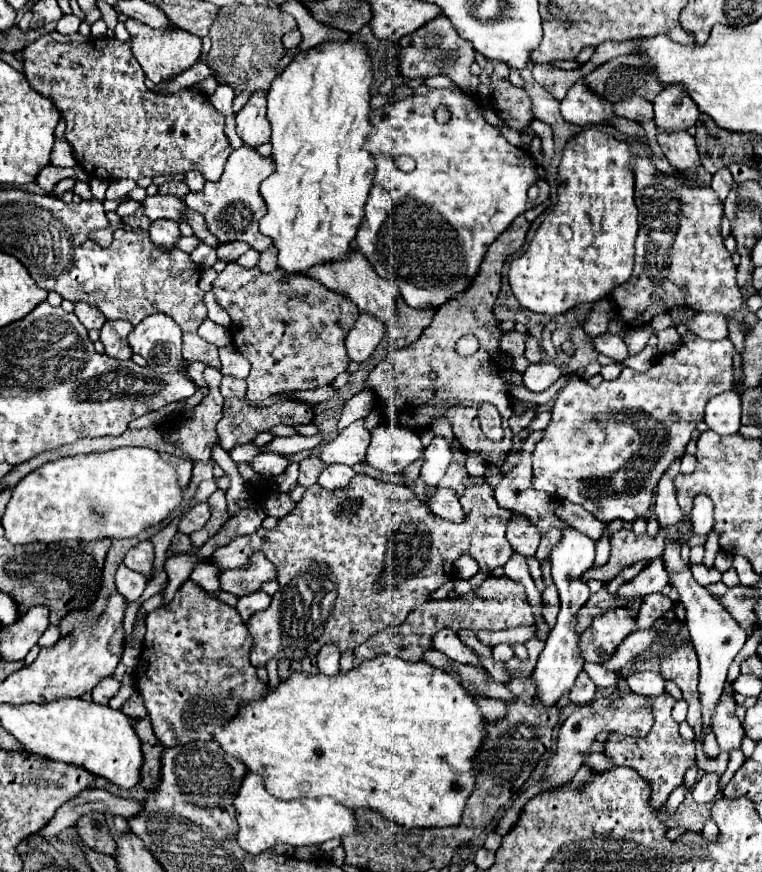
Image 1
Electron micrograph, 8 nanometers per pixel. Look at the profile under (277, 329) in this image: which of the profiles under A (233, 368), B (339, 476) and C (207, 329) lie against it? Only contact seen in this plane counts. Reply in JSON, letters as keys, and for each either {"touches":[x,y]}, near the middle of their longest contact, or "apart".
{"A":{"touches":[243,357]},"B":"apart","C":{"touches":[230,336]}}

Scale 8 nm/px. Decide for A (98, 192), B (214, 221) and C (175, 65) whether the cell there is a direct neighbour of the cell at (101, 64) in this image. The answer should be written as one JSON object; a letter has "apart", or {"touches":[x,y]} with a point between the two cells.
{"A":{"touches":[99,179]},"B":{"touches":[222,171]},"C":{"touches":[137,59]}}

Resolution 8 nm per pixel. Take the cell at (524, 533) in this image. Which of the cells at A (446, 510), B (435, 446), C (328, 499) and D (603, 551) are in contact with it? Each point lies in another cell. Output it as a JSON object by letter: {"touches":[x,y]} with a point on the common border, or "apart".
{"A":"apart","B":"apart","C":{"touches":[505,534]},"D":"apart"}

